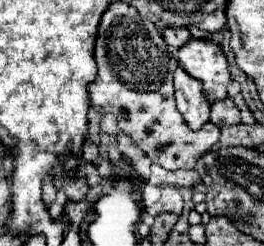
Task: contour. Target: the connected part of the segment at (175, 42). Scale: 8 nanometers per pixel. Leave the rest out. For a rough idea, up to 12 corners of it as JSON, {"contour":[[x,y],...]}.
{"contour":[[186,27],[162,29],[164,41],[172,49],[192,37]]}

